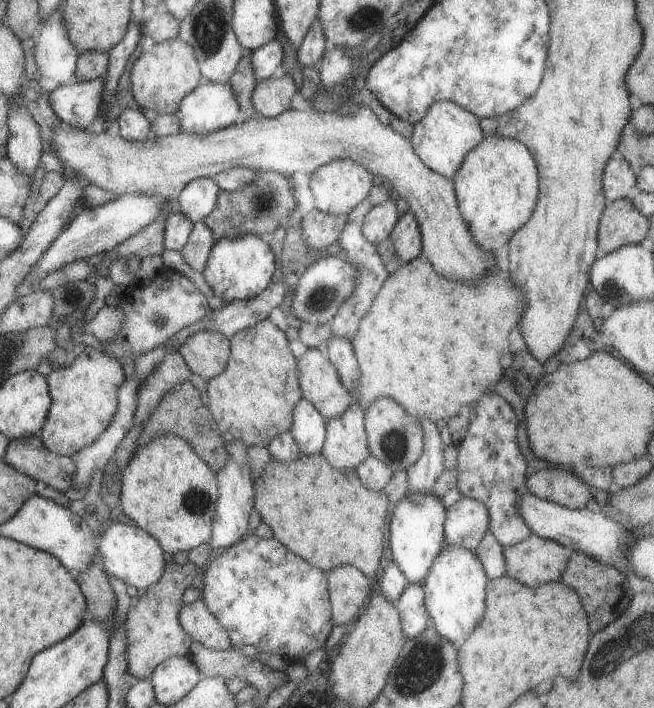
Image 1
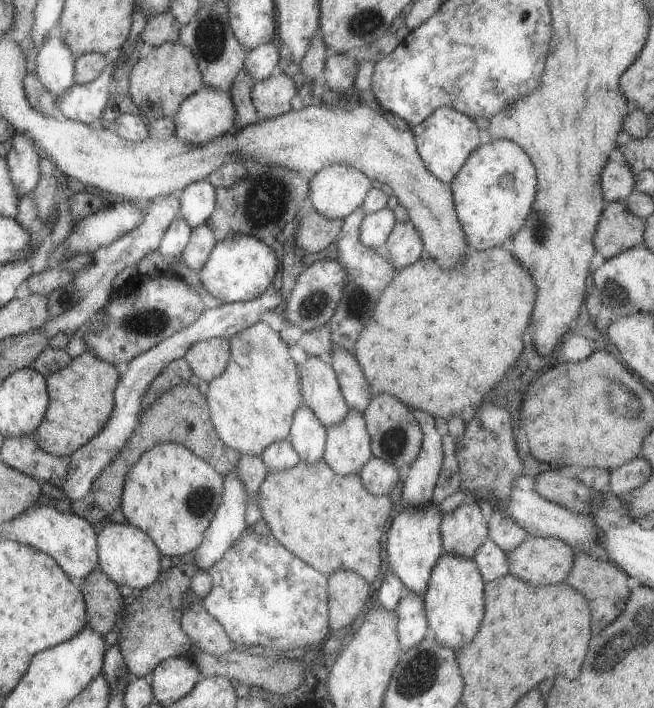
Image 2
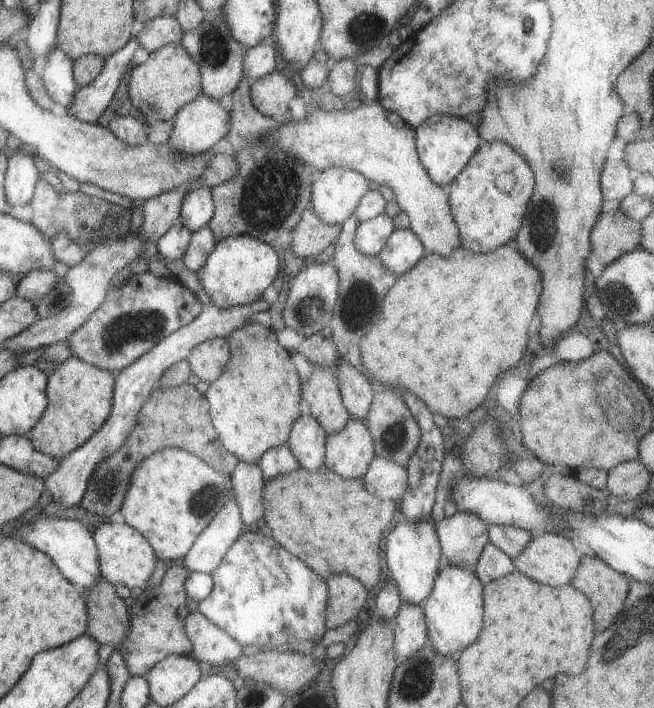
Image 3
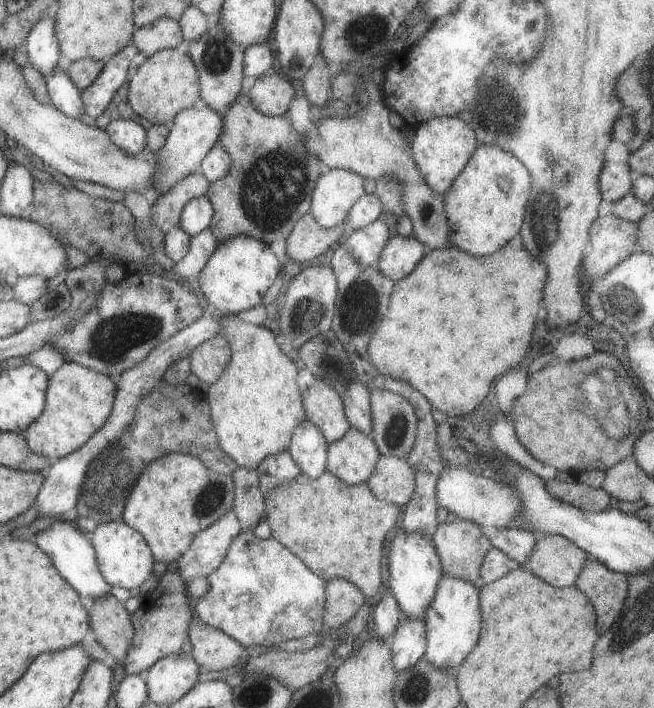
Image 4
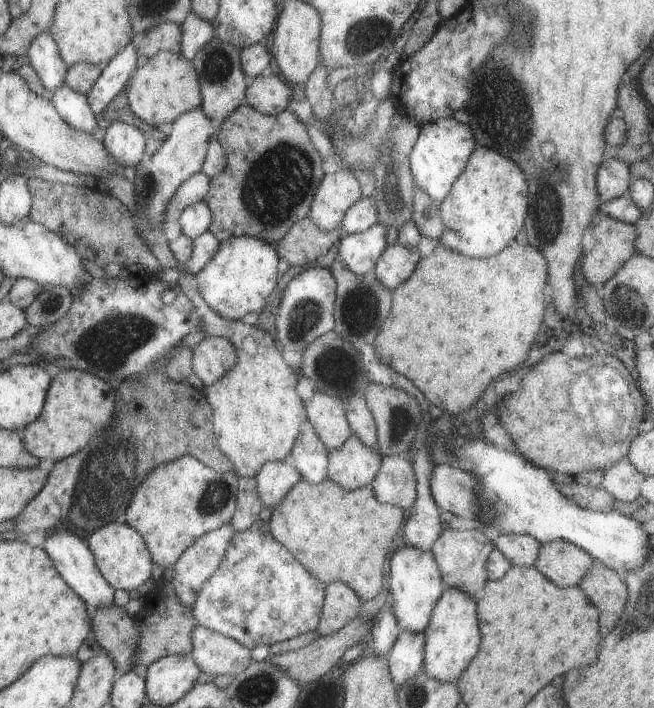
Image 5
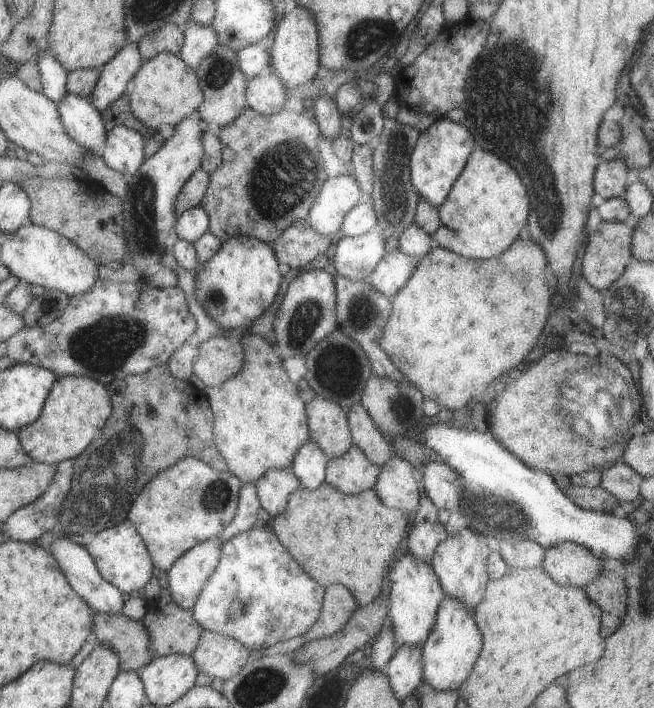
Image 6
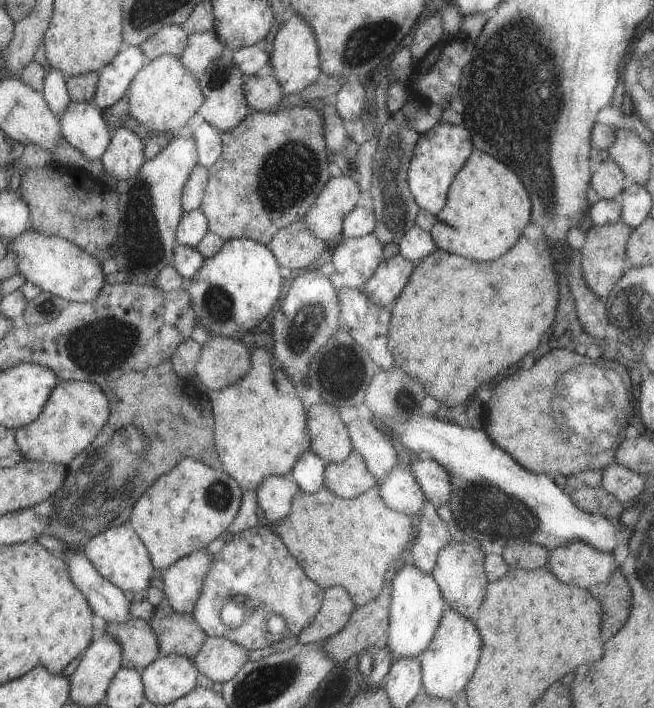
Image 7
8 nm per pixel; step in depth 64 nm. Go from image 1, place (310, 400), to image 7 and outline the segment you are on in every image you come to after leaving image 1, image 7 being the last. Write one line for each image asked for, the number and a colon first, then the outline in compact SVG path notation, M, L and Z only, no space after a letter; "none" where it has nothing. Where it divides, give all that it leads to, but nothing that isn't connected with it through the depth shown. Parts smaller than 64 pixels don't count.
2: M305 358L297 366L297 372L301 376L299 408L309 410L325 430L339 426L339 422L347 418L349 408L341 398L337 376L331 370L331 364L325 358Z
3: M313 368L305 384L301 384L301 416L313 418L325 430L327 438L339 434L351 420L343 408L339 382L327 368Z
4: M315 382L307 388L303 394L303 410L305 420L317 426L327 444L339 442L351 428L345 418L343 398L325 382Z
5: M315 392L307 402L303 402L303 406L307 414L307 428L317 434L329 452L341 450L353 436L345 418L345 406L339 398Z
6: M315 398L305 404L309 440L317 444L321 454L331 458L341 458L351 446L351 434L347 418L341 412L341 406L327 398Z
7: M311 406L307 410L307 432L311 438L309 452L327 466L341 464L353 452L347 426L343 426L339 416L325 406Z

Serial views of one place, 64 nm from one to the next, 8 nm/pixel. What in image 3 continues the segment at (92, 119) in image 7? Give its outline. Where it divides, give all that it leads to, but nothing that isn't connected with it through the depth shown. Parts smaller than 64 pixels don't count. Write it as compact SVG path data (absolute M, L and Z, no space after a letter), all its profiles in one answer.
M57 46L53 52L49 52L43 64L41 80L49 98L69 112L79 88L73 80L73 60L69 60Z

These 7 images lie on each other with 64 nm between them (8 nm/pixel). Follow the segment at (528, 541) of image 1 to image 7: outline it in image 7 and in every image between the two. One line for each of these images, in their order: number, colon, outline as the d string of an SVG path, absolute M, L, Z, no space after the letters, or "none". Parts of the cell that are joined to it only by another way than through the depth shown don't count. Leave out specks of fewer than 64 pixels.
2: M553 536L527 538L523 546L507 554L509 574L531 584L565 584L575 562L571 548L573 546Z
3: M541 534L527 544L527 550L513 558L515 572L541 584L569 586L583 556L575 552L571 538L563 534Z
4: M543 536L521 568L551 586L573 586L587 564L587 554L561 536Z
5: M555 540L539 548L539 558L535 560L533 568L547 576L547 580L553 584L571 588L579 586L579 582L591 574L595 560L579 546L565 540Z
6: M561 542L545 550L541 568L547 572L551 580L555 580L561 586L571 584L577 588L585 588L595 578L599 578L599 574L603 574L601 562L603 560L597 558L585 546L573 542Z
7: M567 542L549 550L547 568L555 578L589 590L611 580L617 572L613 552L603 552L587 542Z

